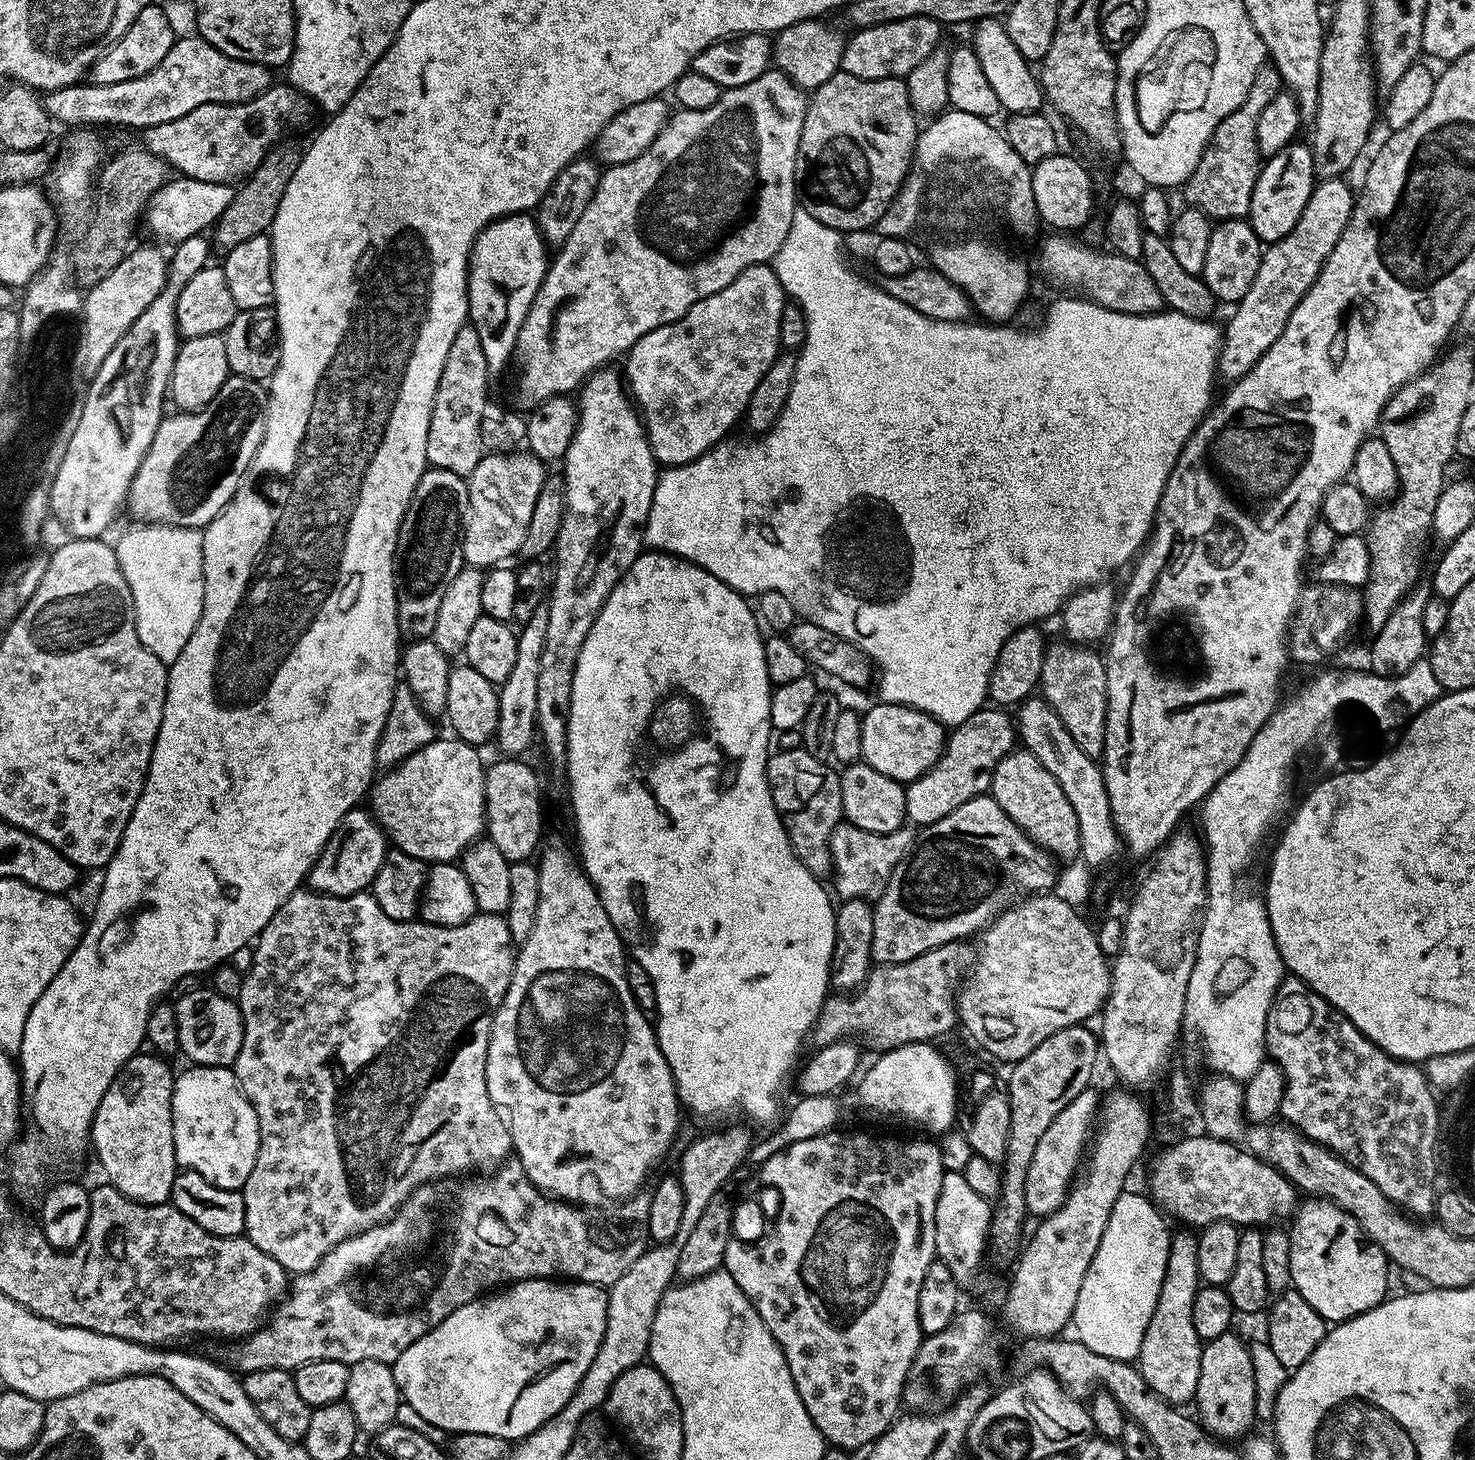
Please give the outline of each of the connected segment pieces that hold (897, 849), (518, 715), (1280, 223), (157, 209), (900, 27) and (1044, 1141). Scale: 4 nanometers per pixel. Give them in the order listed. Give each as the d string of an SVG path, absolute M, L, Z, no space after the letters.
M842 822L834 830L830 850L832 851L831 883L836 883L835 895L841 901L867 900L875 902L886 890L898 862L912 849L918 838L915 827L905 826L890 834L874 834L870 830L862 830L858 826Z
M540 603L538 610L519 629L516 637L518 658L514 658L514 670L510 670L510 678L499 685L498 691L498 726L494 744L501 748L503 755L516 758L531 746L537 735L536 711L538 710L538 662L542 662L542 646L546 646L546 622L548 621L548 605Z
M1290 143L1278 150L1278 154L1267 157L1258 174L1258 182L1250 198L1250 210L1246 219L1254 234L1258 234L1258 238L1265 245L1286 238L1286 234L1294 230L1294 222L1302 218L1302 210L1306 210L1306 202L1310 202L1312 189L1318 183L1311 147L1307 143L1300 143Z
M189 176L169 179L157 192L148 198L148 203L142 212L142 220L148 223L148 228L160 240L182 242L191 236L198 236L208 231L220 219L222 210L230 206L232 184L215 184L202 182Z
M902 18L902 22L886 22L886 26L874 26L853 31L847 37L840 63L840 71L854 74L854 78L877 80L878 78L907 78L914 66L919 66L936 48L941 47L942 26L934 18Z
M1089 1086L1082 1090L1082 1094L1078 1094L1078 1098L1074 1098L1074 1102L1070 1102L1070 1106L1066 1106L1066 1110L1062 1110L1062 1114L1058 1114L1058 1118L1054 1118L1054 1122L1050 1122L1046 1134L1042 1134L1038 1147L1034 1149L1030 1170L1026 1170L1026 1206L1029 1217L1043 1218L1054 1214L1054 1210L1058 1210L1058 1206L1062 1206L1068 1197L1068 1189L1085 1159L1090 1133L1101 1103L1101 1097L1096 1097L1095 1087Z

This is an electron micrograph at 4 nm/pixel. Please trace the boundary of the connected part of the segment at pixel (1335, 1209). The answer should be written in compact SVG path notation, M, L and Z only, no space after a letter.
M1308 1198L1297 1207L1287 1229L1290 1234L1291 1287L1325 1322L1349 1320L1389 1295L1390 1261L1378 1245L1373 1244L1358 1222L1346 1210L1329 1200Z

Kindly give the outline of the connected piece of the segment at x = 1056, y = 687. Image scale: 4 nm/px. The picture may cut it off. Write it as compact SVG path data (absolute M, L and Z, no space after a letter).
M1064 638L1057 644L1049 643L1044 649L1038 688L1042 699L1062 718L1062 726L1070 730L1074 743L1092 760L1099 761L1106 742L1108 687L1104 661L1096 651L1095 647L1074 644Z

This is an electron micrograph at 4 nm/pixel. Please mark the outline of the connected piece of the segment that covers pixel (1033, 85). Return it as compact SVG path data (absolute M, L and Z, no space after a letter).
M989 18L981 20L975 25L970 46L978 54L978 62L982 62L982 71L994 89L1001 109L1005 113L1038 112L1045 107L1046 97L1040 87L1039 75L1034 71L1033 65L1022 54L1018 54L1014 42L1010 42L1010 34L999 19Z

